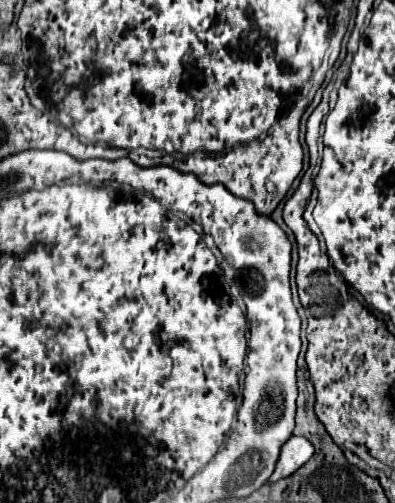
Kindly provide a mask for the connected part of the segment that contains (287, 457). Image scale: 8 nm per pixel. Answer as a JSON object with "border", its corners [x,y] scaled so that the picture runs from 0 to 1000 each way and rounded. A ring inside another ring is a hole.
{"border":[[[737,869],[716,885],[711,909],[701,917],[701,928],[696,928],[696,940],[681,948],[676,960],[701,960],[701,956],[732,948],[762,924],[772,924],[787,913],[787,905],[792,905],[792,885],[772,869]]]}

